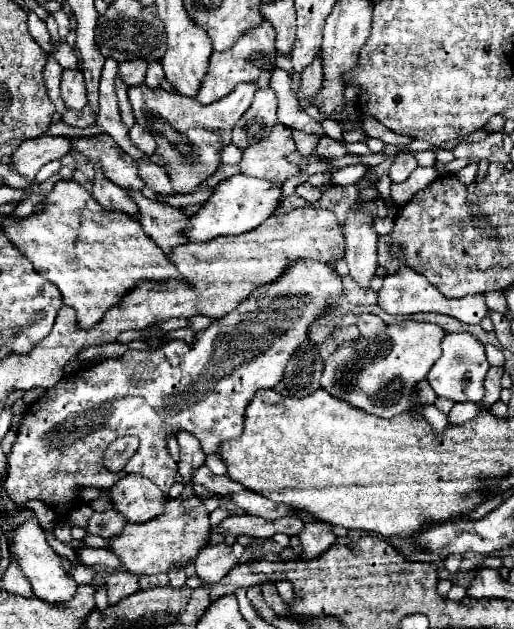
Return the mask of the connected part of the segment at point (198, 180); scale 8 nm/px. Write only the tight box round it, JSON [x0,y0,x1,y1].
[128,82,258,194]

